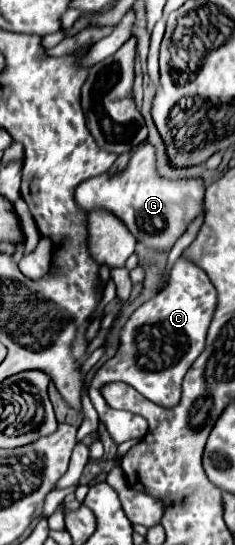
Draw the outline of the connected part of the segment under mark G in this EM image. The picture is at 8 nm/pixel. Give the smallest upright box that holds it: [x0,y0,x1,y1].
[74,143,206,253]

